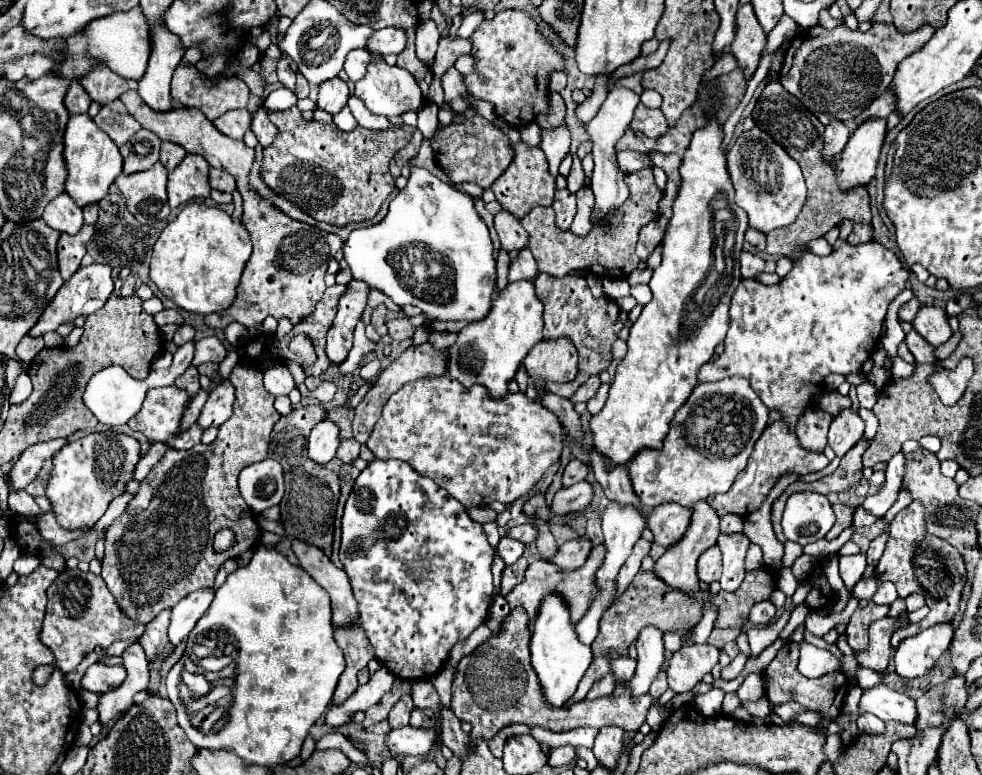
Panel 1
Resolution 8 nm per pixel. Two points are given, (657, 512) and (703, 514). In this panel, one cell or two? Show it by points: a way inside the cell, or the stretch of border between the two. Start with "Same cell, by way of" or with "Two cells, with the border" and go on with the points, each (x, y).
Two cells, with the border (665, 550), (677, 545), (685, 537), (686, 531), (690, 526), (692, 510)

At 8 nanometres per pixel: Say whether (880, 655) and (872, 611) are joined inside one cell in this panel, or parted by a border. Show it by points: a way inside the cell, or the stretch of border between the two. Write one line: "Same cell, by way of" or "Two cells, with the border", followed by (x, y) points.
Two cells, with the border (855, 652), (864, 652), (868, 650), (870, 625), (874, 621), (877, 621), (878, 619), (883, 619), (884, 617), (888, 616)

